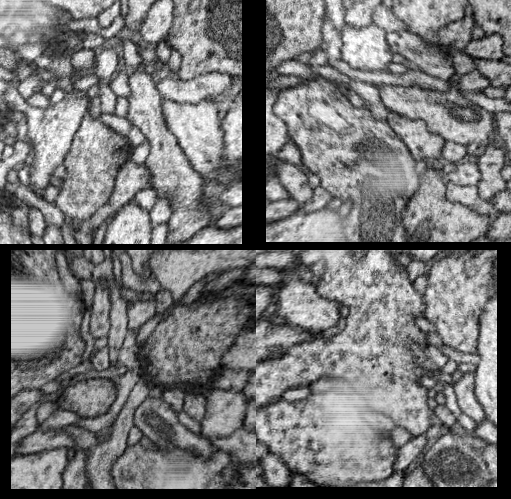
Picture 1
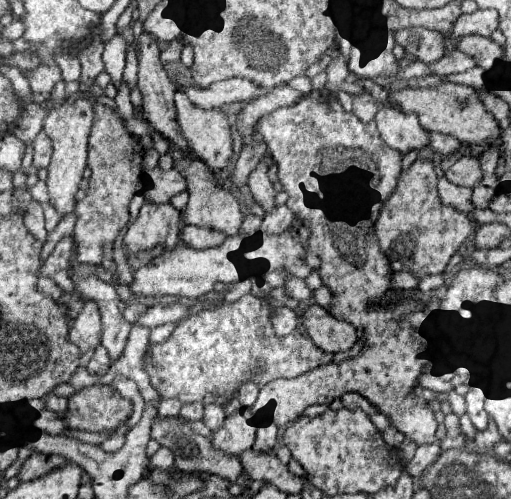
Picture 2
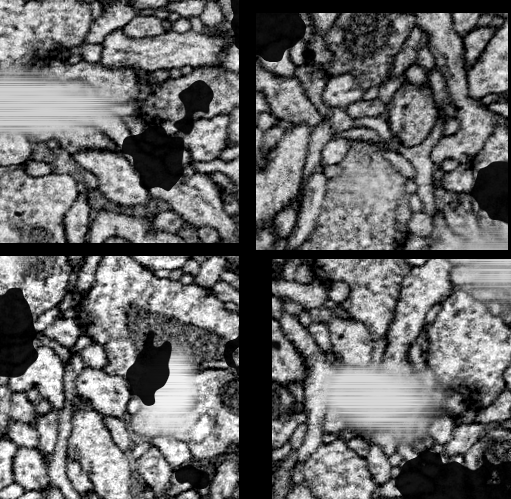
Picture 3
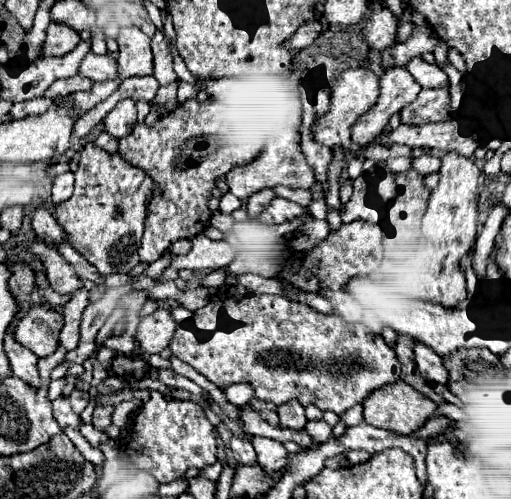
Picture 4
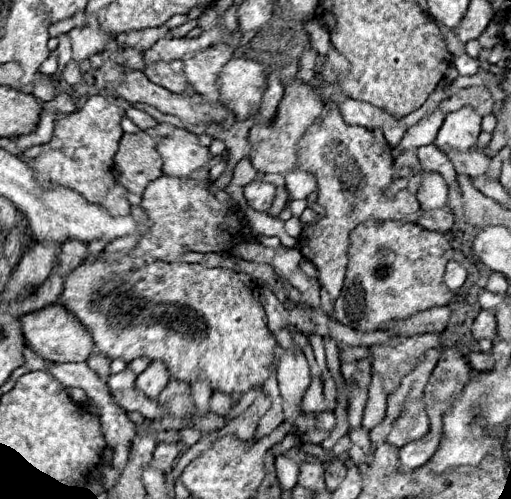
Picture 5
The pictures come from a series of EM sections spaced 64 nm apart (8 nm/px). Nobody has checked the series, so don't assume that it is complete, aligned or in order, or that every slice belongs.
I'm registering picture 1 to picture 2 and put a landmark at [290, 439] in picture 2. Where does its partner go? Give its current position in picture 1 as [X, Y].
[256, 426]

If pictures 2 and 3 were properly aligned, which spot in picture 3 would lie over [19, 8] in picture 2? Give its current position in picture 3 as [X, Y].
[4, 0]

